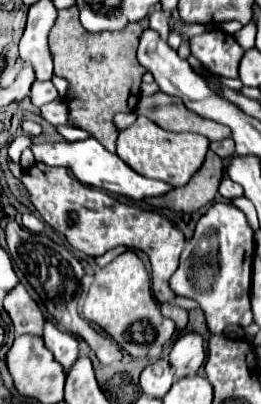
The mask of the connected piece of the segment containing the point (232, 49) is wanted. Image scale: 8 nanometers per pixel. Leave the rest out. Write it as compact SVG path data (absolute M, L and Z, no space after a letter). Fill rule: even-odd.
M208 30L190 40L192 56L198 58L210 72L224 78L238 78L238 62L244 48L234 40L234 36L222 30Z

